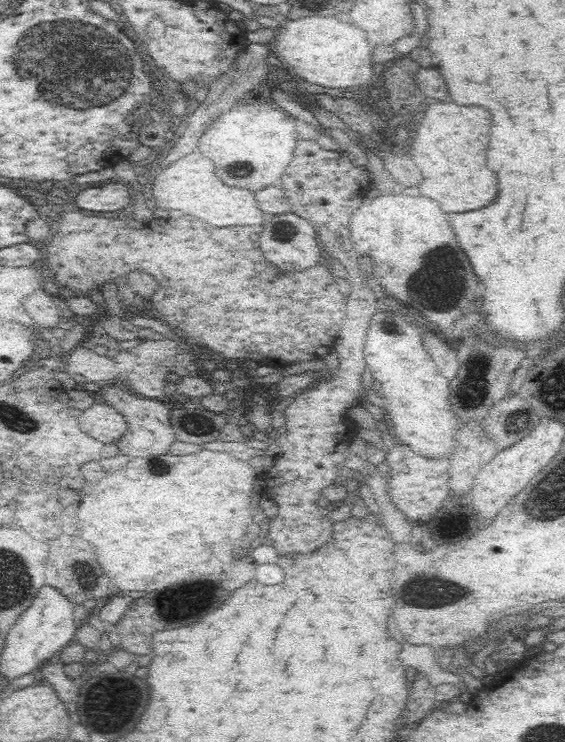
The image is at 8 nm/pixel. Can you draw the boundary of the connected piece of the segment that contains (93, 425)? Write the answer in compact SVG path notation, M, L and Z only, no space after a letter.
M100 399L82 412L80 428L90 434L92 439L100 440L106 444L115 444L127 429L127 422L112 405L104 406Z

